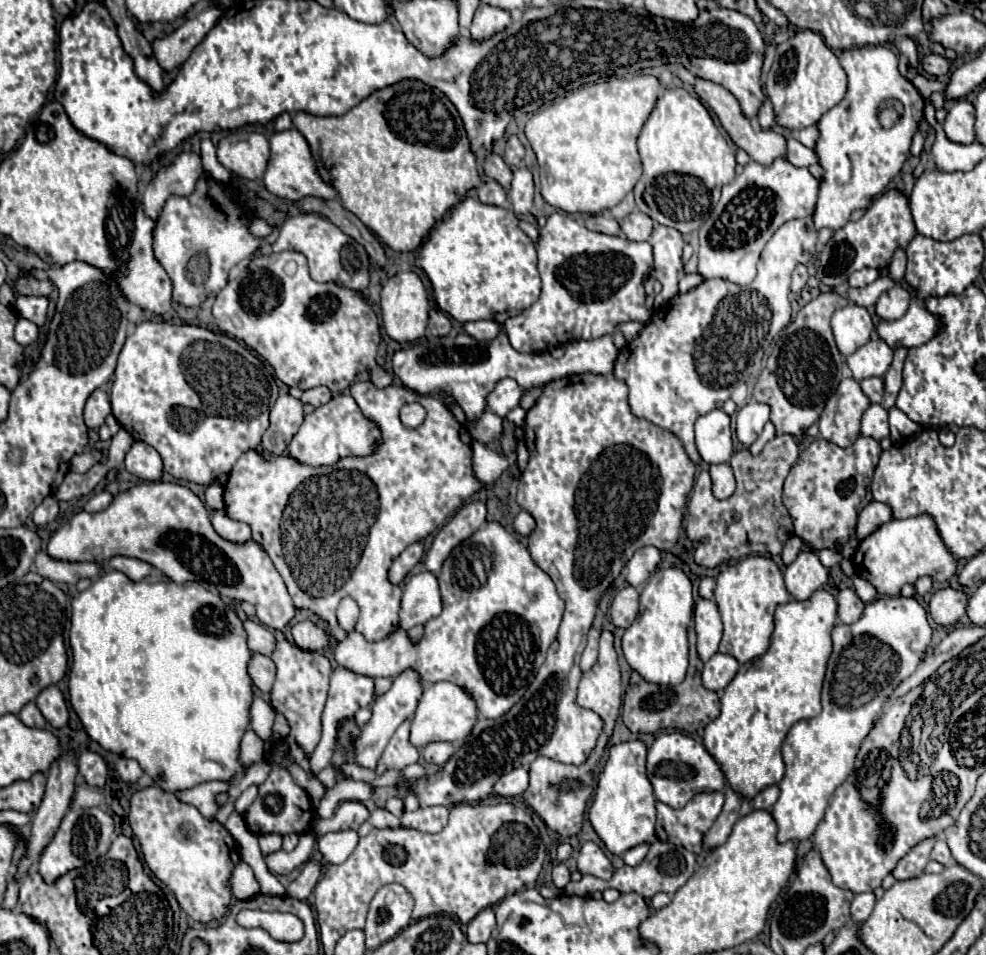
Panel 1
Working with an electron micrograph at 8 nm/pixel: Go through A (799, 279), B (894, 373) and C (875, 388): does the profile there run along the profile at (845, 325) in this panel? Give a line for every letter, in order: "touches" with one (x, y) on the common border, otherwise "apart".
A: apart
B: apart
C: apart

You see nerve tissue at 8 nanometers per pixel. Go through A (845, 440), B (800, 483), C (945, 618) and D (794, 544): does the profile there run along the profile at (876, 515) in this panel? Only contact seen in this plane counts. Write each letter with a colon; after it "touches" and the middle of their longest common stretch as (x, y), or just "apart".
A: apart
B: touches (856, 521)
C: apart
D: apart

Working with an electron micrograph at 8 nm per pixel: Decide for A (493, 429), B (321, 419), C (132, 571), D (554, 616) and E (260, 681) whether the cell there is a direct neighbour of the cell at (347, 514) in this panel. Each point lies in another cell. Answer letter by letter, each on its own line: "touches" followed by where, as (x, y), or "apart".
A: touches (468, 432)
B: touches (349, 455)
C: apart
D: touches (375, 641)
E: apart

